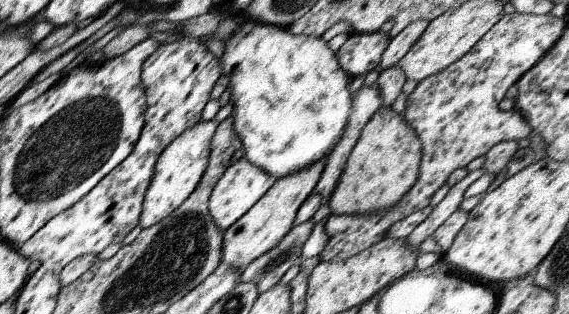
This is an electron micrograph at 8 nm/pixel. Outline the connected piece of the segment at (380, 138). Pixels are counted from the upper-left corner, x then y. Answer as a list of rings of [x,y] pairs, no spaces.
[[[381,107],[369,119],[329,199],[332,215],[365,215],[395,207],[419,177],[423,149],[417,133],[392,107]]]

